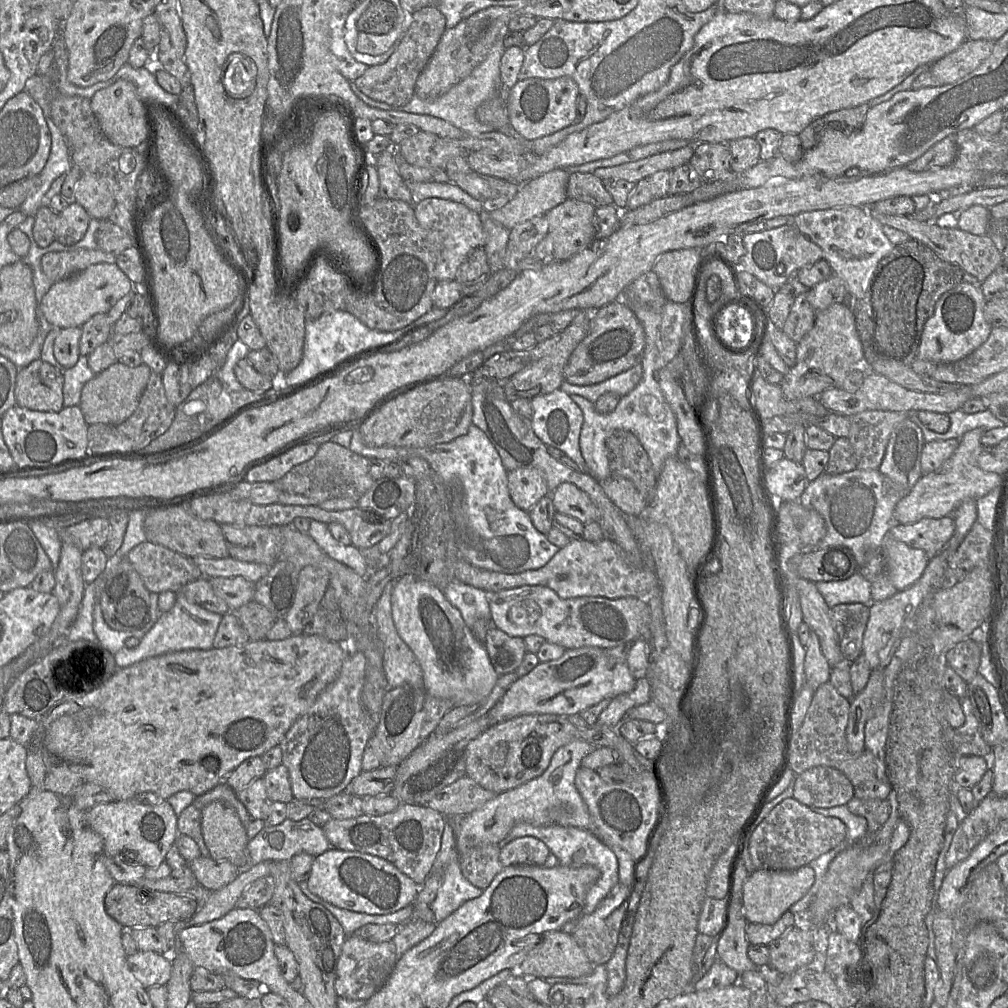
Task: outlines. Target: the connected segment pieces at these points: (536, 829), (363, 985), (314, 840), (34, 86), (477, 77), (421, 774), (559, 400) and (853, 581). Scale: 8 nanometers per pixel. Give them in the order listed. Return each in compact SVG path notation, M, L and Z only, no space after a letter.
M519 823L512 828L502 844L507 844L514 839L524 836L535 837L544 842L551 853L558 858L560 865L578 867L589 864L599 869L600 877L587 892L582 914L592 913L597 905L607 896L610 890L619 882L617 857L607 845L602 843L589 830L557 825L541 827L527 823Z
M355 934L348 935L342 945L337 964L335 990L339 997L350 1000L371 998L386 983L396 964L396 947L393 941L375 943Z
M308 817L299 821L285 819L277 825L266 826L247 843L248 863L255 865L264 861L290 861L290 859L302 852L314 857L334 848L324 835L323 829L314 824Z
M53 60L49 74L34 74L26 80L23 91L29 94L39 105L44 117L51 119L50 102L56 93L91 99L97 91L109 87L110 83L111 78L89 87L75 86L67 80L67 70L65 74L57 73L56 65Z
M501 35L485 59L479 63L467 77L451 87L446 93L433 100L423 100L414 94L407 104L395 106L369 98L359 90L353 81L350 81L350 87L359 99L373 108L434 116L453 124L469 134L489 133L495 130L491 126L482 124L477 119L476 110L485 100L493 96L494 91L500 86L500 61L505 49L503 45L503 35Z
M484 715L446 733L432 732L397 766L394 788L390 795L403 804L426 805L433 796L466 775L466 748L489 727L490 721Z
M560 388L545 395L535 396L530 400L530 403L533 410L530 420L535 435L545 445L553 446L566 453L580 467L580 472L590 474L579 446L583 425L583 412L579 406Z
M858 571L841 581L820 581L815 583L827 605L832 608L839 604L861 603L869 606L872 583Z

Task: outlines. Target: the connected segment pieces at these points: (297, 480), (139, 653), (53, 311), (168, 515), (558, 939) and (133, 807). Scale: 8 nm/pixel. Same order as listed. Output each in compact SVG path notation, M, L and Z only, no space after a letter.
M329 441L319 446L312 459L294 466L283 477L272 483L278 489L278 503L282 505L318 506L334 498L359 500L375 482L369 468L368 458Z
M176 594L176 601L172 609L160 614L154 626L140 639L137 647L128 648L124 646L113 654L116 665L118 668L124 668L141 660L170 652L211 649L221 617L219 614L189 602L184 596Z
M116 263L93 264L83 271L53 283L42 298L41 311L52 327L81 327L95 314L107 314L131 289L131 280Z
M187 507L148 511L144 520L144 532L147 541L162 545L186 557L204 556L216 559L229 557L221 525L212 520L200 519Z
M560 930L545 933L516 971L524 977L577 978L591 974L594 966L571 934Z
M136 799L113 800L99 803L85 812L85 822L98 833L104 842L106 856L116 856L130 851L134 859L146 868L157 867L165 862L166 854L178 836L178 815L167 800L142 803Z

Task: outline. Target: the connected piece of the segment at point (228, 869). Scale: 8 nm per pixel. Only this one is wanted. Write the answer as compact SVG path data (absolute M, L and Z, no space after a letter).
M200 855L189 863L196 881L209 891L216 891L234 881L239 868L225 861Z

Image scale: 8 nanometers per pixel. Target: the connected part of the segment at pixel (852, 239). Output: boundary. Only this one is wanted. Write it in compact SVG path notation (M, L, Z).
M844 206L801 212L792 218L792 223L823 250L823 258L828 261L833 273L846 283L849 295L854 298L860 298L865 294L878 263L895 246L884 233L883 224L870 214L868 207Z

